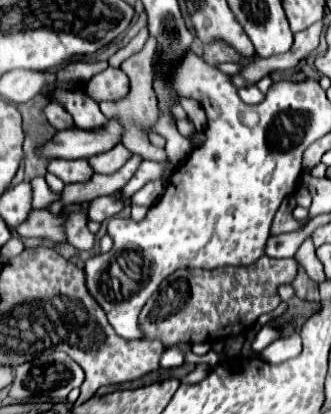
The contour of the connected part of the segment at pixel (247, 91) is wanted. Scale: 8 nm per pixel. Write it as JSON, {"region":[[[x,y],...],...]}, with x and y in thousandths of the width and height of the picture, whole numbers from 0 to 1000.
{"region":[[[773,205],[731,210],[719,217],[719,227],[731,244],[752,254],[773,254],[801,237],[801,227],[795,227]]]}

